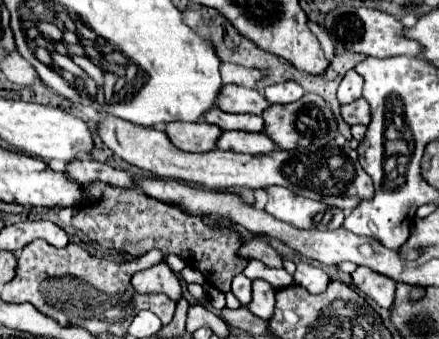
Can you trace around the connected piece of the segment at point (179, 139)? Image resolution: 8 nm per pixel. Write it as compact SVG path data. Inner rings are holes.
M167 123L165 133L169 141L179 147L181 151L211 151L215 149L215 141L221 135L221 129L217 125L209 123Z

